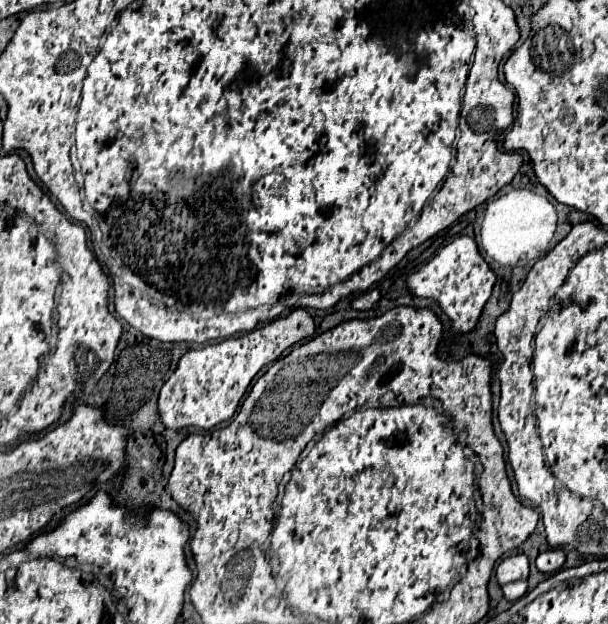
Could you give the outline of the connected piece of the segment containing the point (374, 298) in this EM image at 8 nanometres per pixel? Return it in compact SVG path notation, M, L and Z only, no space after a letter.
M369 289L363 295L351 299L351 307L357 309L357 311L367 311L367 309L371 309L379 301L379 297L381 297L379 289Z

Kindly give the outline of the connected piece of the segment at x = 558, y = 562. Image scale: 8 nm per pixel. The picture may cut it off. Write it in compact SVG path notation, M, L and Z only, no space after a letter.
M549 549L539 553L535 565L541 573L555 573L561 569L561 565L565 563L565 553L561 549Z

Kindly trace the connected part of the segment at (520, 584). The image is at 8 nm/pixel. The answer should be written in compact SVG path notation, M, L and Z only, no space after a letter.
M521 579L521 581L507 583L507 585L503 585L503 593L505 593L507 601L517 601L527 593L527 581Z

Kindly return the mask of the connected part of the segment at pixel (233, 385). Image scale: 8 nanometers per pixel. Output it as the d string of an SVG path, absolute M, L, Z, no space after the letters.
M293 309L287 317L279 317L265 327L253 329L243 337L231 337L221 343L207 345L185 353L159 393L159 415L165 427L199 427L213 429L229 421L245 395L253 377L269 363L277 361L287 347L311 337L315 333L313 317L305 309Z

